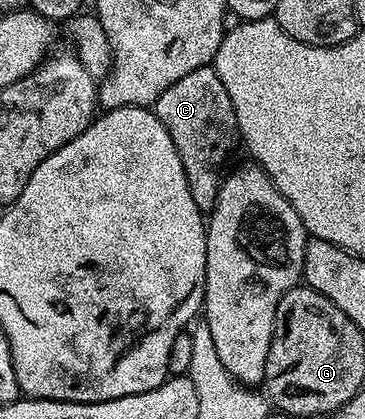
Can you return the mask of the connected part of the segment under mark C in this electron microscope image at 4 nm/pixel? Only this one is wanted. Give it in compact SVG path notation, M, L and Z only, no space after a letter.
M212 64L199 67L191 71L191 75L183 75L183 79L171 83L171 87L159 95L155 112L163 127L167 127L167 135L171 135L175 151L179 151L179 159L183 159L191 199L195 199L202 211L212 210L221 190L221 168L228 163L233 148L239 145L235 107L231 95L227 95L227 87L223 87L223 79L219 79Z

